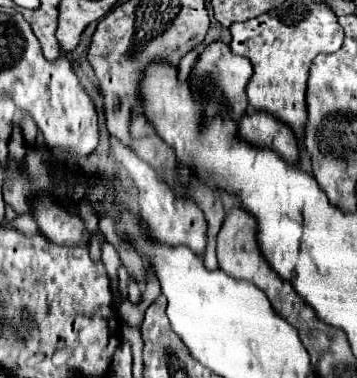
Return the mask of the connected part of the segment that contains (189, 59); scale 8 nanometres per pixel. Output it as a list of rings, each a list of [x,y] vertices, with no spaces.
[[[196,47],[189,53],[187,53],[180,61],[178,65],[178,79],[185,81],[189,77],[192,67],[195,65],[197,58],[199,57],[203,48]]]

